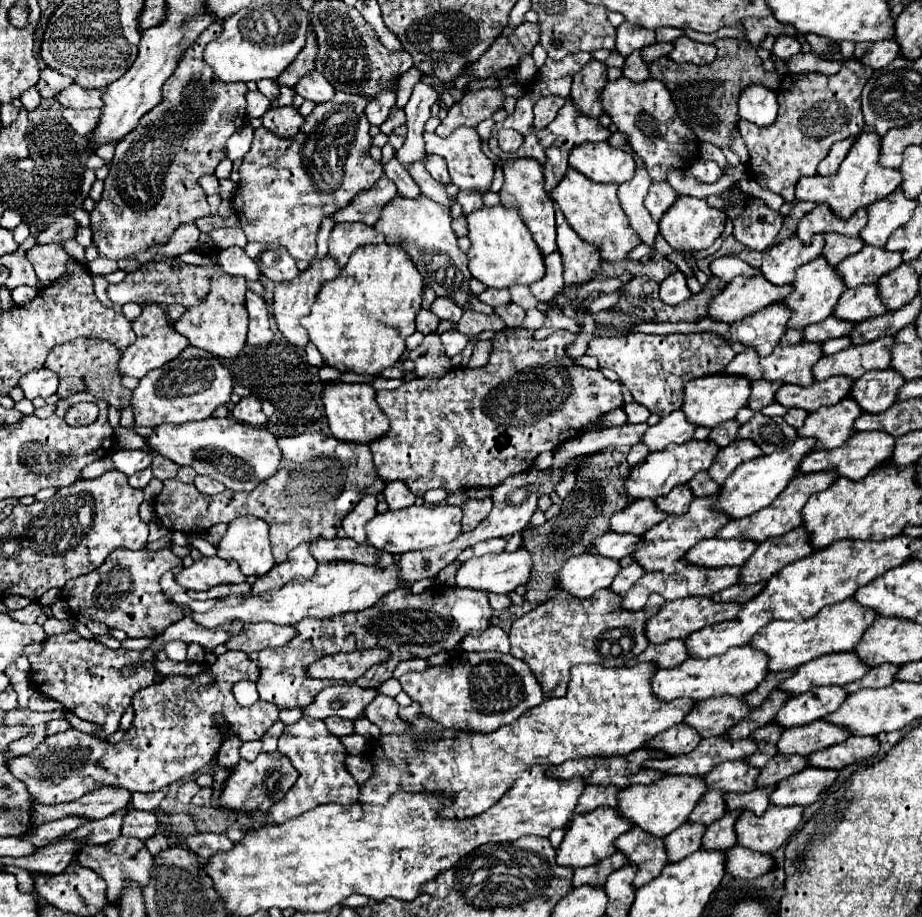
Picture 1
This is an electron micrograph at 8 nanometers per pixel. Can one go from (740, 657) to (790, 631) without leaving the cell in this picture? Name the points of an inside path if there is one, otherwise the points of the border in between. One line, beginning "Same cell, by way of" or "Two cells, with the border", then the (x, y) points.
Two cells, with the border (748, 645), (751, 646), (751, 648), (754, 648), (756, 651), (762, 652), (765, 656), (767, 656), (767, 668), (769, 674)

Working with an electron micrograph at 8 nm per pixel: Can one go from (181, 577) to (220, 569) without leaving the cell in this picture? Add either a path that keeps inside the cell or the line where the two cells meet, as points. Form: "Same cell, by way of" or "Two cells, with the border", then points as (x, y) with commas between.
Same cell, by way of (200, 570), (211, 566)

